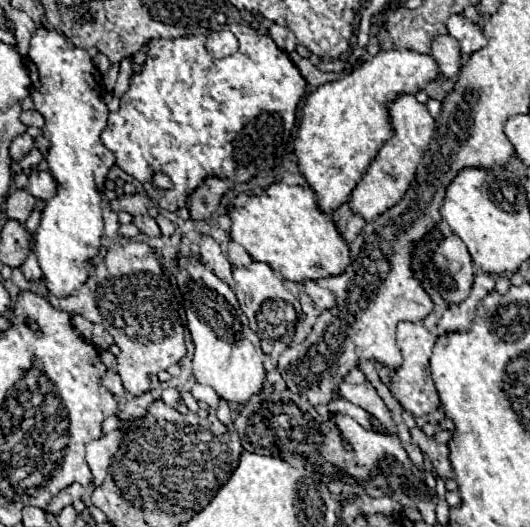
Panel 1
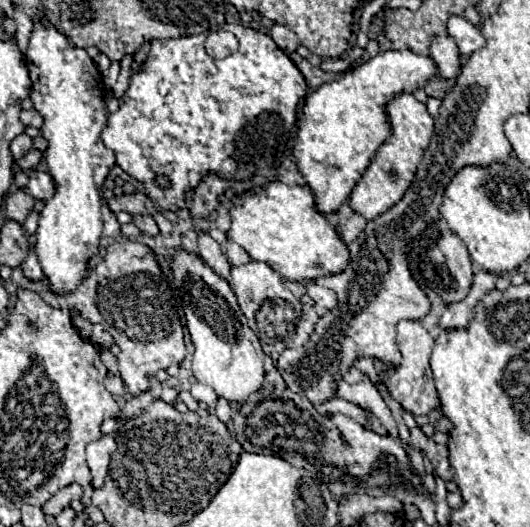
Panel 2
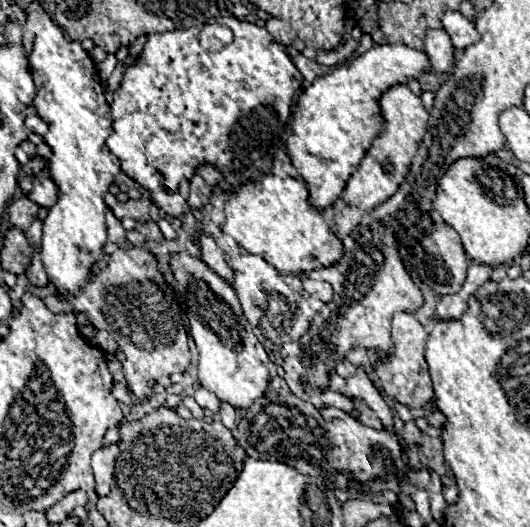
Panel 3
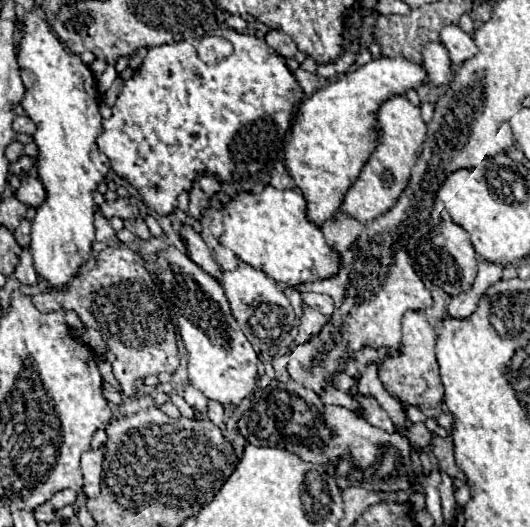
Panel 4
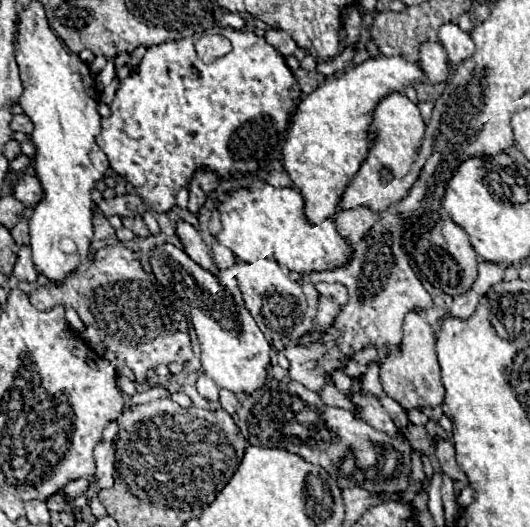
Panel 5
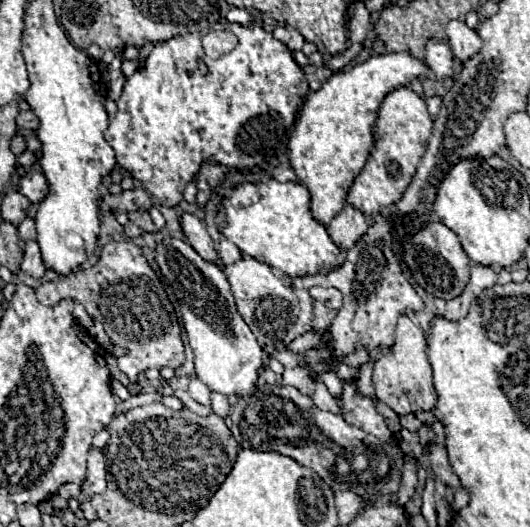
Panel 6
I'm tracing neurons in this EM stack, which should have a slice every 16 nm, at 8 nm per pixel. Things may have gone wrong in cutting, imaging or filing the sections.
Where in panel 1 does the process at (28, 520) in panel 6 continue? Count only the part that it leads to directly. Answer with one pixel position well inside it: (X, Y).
(33, 518)

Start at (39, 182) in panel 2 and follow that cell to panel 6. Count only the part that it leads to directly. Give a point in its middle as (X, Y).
(33, 185)

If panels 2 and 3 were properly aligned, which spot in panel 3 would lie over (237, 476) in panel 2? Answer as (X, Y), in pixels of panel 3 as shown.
(242, 483)

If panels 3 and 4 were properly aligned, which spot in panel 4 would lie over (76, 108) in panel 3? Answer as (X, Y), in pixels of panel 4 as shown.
(65, 107)

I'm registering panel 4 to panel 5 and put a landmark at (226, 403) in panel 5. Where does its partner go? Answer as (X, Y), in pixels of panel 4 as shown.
(213, 413)

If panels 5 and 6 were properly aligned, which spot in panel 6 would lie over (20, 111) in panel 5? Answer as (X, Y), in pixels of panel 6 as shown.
(27, 107)

